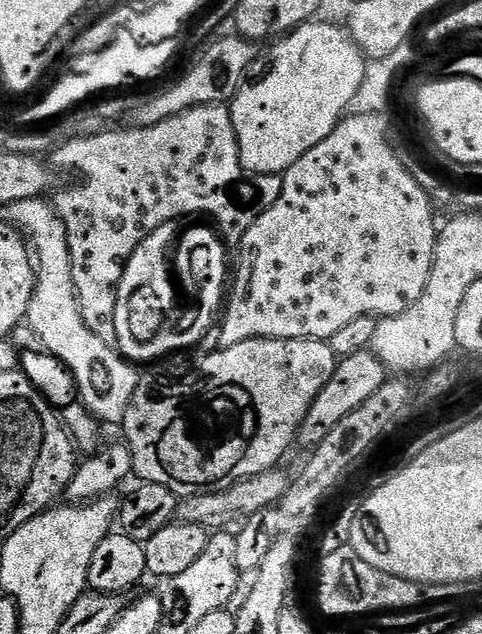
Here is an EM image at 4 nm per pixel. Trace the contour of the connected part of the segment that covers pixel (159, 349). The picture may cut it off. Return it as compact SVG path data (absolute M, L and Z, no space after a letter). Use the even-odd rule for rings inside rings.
M175 223L162 225L146 240L142 240L134 256L130 256L122 280L114 292L116 307L111 320L118 332L118 350L133 364L156 362L175 350L184 350L195 342L199 343L205 337L200 330L196 330L196 326L200 326L200 318L185 318L182 308L180 312L181 299L174 281L174 270L170 265L170 251L178 238L176 229ZM185 320L189 324L187 329L182 328Z

